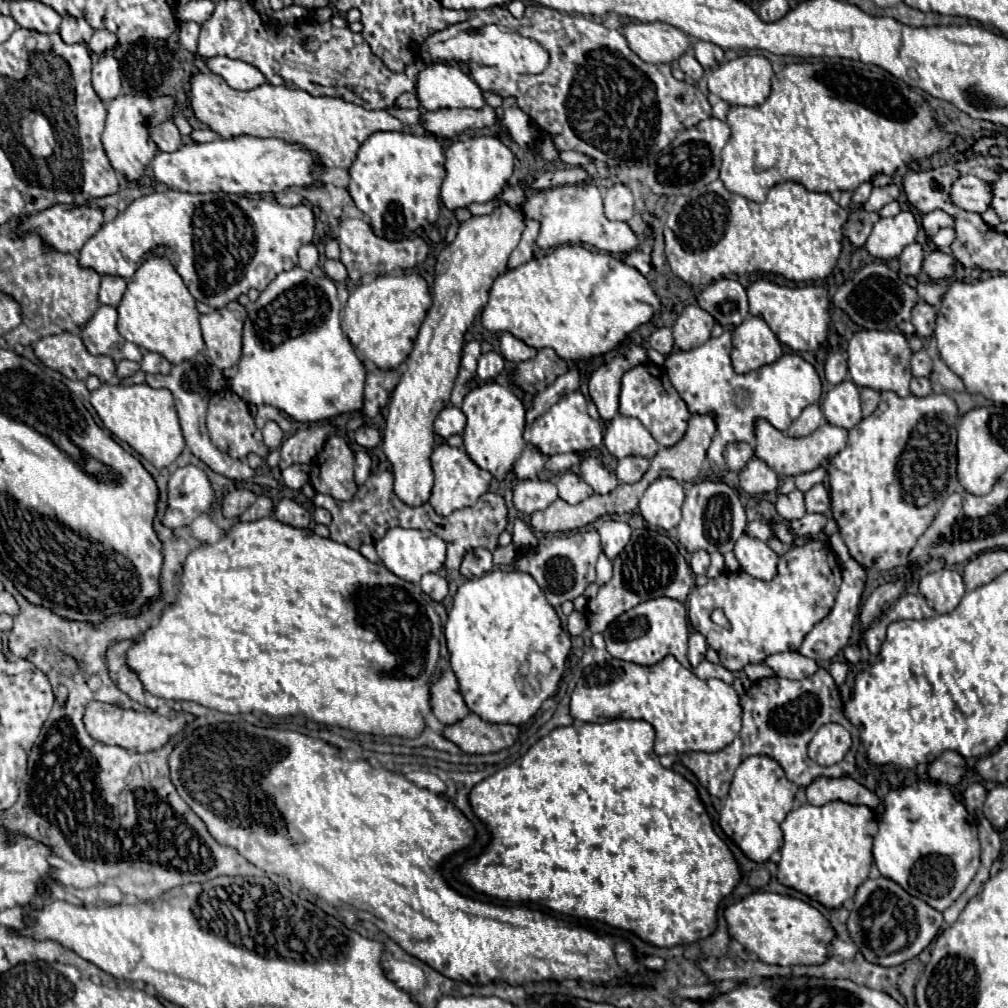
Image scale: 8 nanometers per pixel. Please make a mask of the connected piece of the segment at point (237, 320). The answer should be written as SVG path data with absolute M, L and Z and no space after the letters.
M231 302L225 308L201 316L201 330L207 354L211 356L211 360L215 360L217 368L225 370L239 364L245 318L247 312L239 302Z

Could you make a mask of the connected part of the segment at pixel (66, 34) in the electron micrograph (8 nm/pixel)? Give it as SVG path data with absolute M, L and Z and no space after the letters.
M63 16L63 24L61 24L59 34L65 44L81 44L81 42L87 44L87 40L93 34L93 28L85 22L84 18Z

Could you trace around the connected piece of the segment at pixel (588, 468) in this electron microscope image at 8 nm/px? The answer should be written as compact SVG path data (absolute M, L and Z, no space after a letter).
M585 458L577 470L577 474L597 492L597 494L607 494L611 492L619 480L615 476L615 472L605 466L601 460L597 458Z

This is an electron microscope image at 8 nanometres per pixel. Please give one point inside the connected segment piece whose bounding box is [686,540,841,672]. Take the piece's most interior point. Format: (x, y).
(765, 618)

